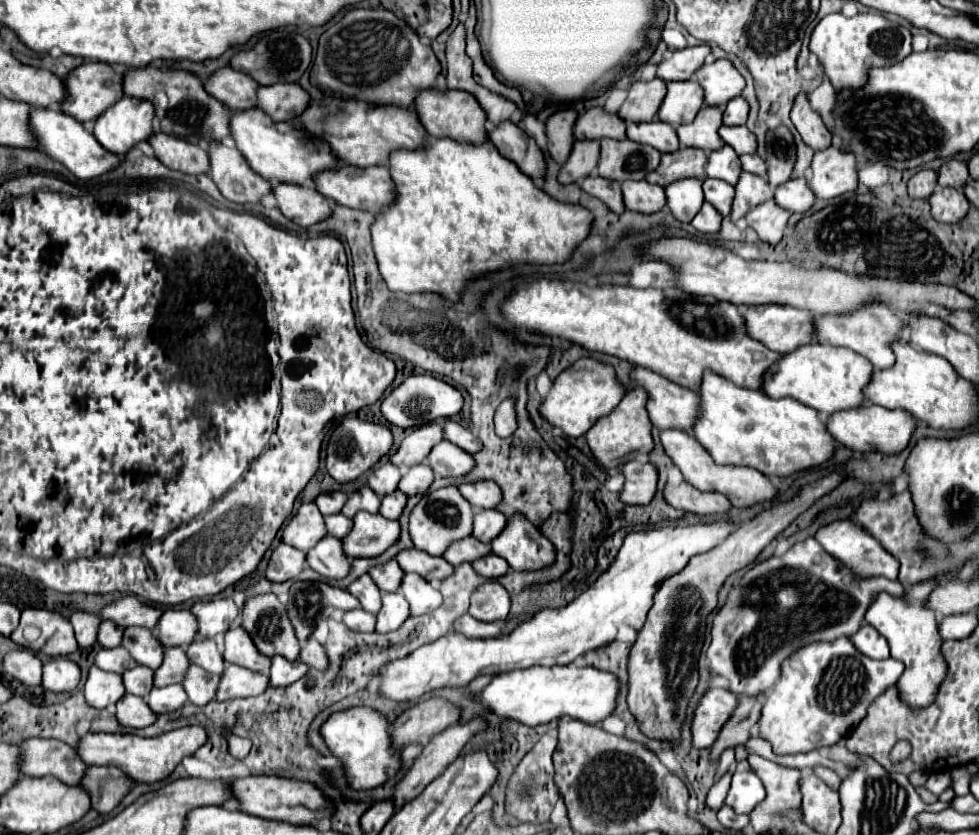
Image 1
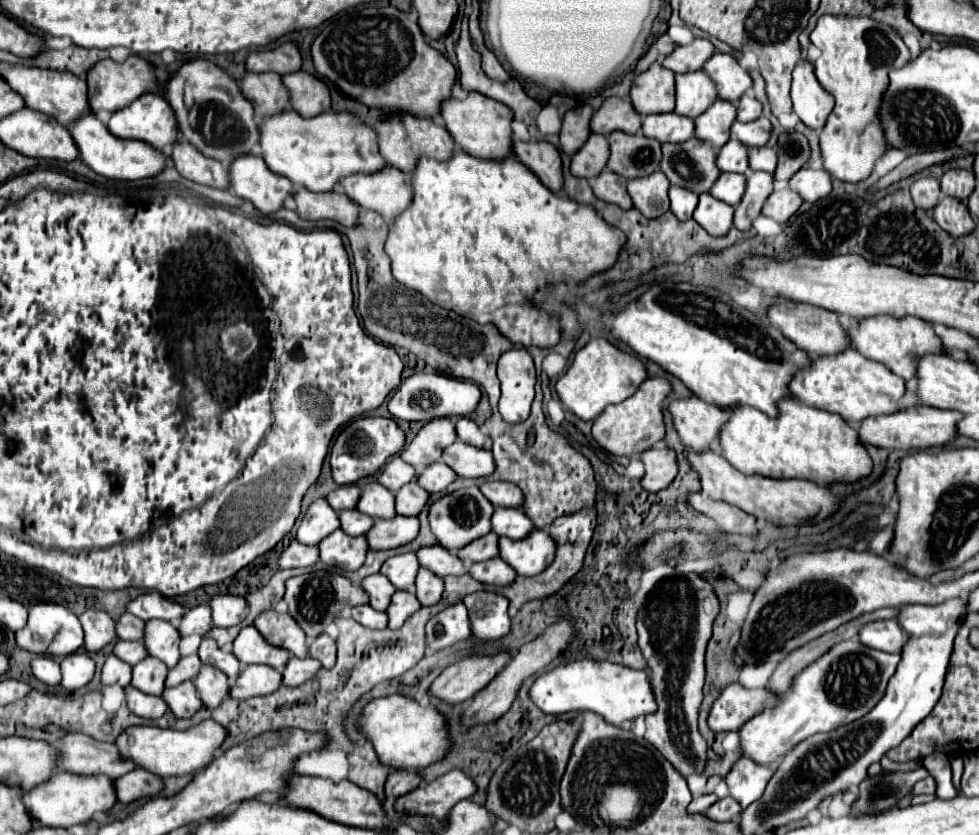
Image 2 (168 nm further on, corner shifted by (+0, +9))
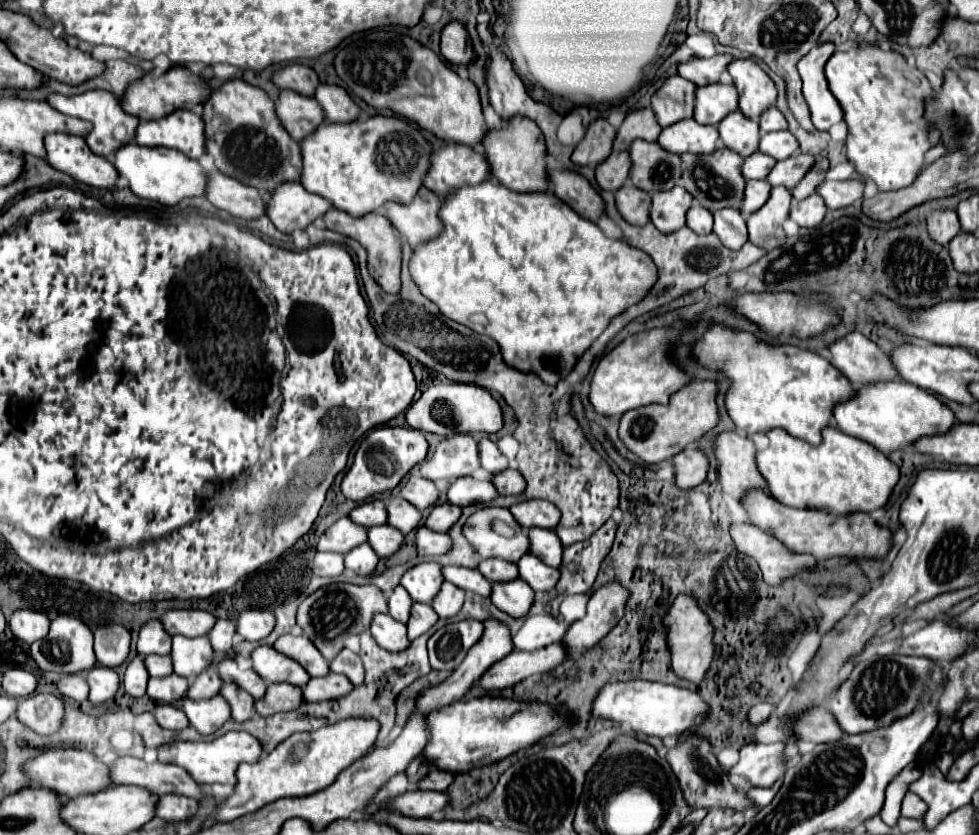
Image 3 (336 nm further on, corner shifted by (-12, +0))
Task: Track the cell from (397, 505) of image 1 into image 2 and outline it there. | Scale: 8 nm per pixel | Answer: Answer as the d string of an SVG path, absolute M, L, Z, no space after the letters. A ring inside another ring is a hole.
M414 481L406 483L404 487L400 487L394 497L396 497L396 513L398 515L418 515L422 511L422 507L426 505L428 499L428 491L422 491Z

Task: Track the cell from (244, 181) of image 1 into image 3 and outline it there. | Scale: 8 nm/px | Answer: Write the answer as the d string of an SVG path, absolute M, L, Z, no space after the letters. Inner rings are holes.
M288 182L270 194L266 214L280 232L292 234L294 230L304 230L310 226L330 208L332 204L326 198L304 190L298 182Z

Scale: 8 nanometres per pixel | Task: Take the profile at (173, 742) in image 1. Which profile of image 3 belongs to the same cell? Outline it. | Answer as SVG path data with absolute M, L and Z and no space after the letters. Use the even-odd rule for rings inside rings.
M228 732L224 736L214 738L214 742L176 742L170 744L172 762L176 766L182 766L196 782L200 784L236 784L236 768L238 764L254 764L262 756L262 744L250 736L248 732Z

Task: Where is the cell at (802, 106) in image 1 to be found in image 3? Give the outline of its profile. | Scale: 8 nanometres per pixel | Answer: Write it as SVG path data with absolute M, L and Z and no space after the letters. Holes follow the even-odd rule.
M822 42L796 64L802 78L802 94L812 112L812 122L818 130L828 130L832 124L842 120L842 108L838 100L832 98L824 76L824 64L834 54L834 50L836 48L832 42Z

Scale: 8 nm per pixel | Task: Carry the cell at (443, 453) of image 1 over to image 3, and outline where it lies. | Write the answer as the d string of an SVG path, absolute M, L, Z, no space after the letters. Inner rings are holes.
M508 468L506 472L502 472L498 476L492 476L490 480L494 482L496 490L502 496L506 496L506 494L522 494L526 490L524 476L520 476L520 472L518 470L512 470L512 468Z

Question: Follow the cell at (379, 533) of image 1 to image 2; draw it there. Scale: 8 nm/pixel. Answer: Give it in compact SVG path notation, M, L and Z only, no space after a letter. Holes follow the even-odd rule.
M396 515L392 519L374 519L374 525L366 533L368 547L372 551L396 549L404 543L410 543L418 535L420 523L416 517Z

